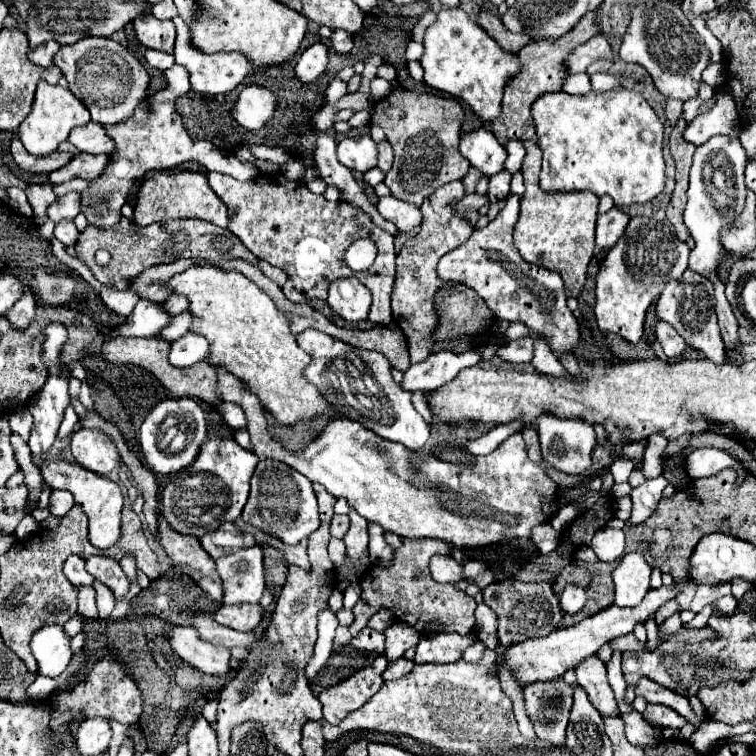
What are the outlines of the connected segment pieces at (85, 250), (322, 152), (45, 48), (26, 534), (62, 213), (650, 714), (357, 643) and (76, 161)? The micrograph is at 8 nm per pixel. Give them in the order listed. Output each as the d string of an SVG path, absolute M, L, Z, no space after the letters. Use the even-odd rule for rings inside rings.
M121 217L121 221L109 229L97 229L93 225L89 225L79 241L75 243L77 255L81 261L85 261L89 265L89 269L93 271L95 279L101 283L109 283L115 285L117 289L125 289L137 275L141 275L145 269L159 265L159 263L171 263L175 259L181 257L201 257L207 261L221 261L221 259L245 259L251 265L257 265L259 269L263 269L265 277L273 279L279 287L283 287L283 283L287 281L287 275L269 265L267 261L261 261L257 257L253 257L253 253L249 253L249 249L245 249L245 245L241 245L239 237L233 237L233 233L229 229L221 229L217 225L211 225L207 221L201 219L169 219L169 221L159 221L157 225L147 225L141 227L135 221L129 221L127 217ZM97 249L105 249L111 253L111 261L107 265L99 265L93 257L93 253Z
M321 135L321 139L317 141L317 147L313 151L313 159L315 159L315 167L321 173L321 179L325 179L329 185L335 185L341 189L343 193L343 201L349 201L351 205L363 209L365 213L369 213L375 221L375 225L379 225L381 229L389 231L391 235L397 233L397 227L389 221L385 221L375 205L369 203L369 199L365 197L365 193L361 191L361 187L357 185L351 169L345 169L345 165L341 165L335 157L335 141L331 135Z
M47 41L43 45L39 45L37 49L29 49L29 59L35 65L41 67L51 67L53 65L53 57L57 55L57 51L61 49L61 45L57 41Z
M26 514L16 527L15 532L17 538L20 541L23 541L23 539L29 539L29 537L31 537L31 535L33 535L37 529L40 529L40 527L33 519L31 514Z
M67 193L61 199L53 201L53 205L49 205L47 209L47 217L55 223L59 223L61 219L75 219L77 213L81 211L81 193Z
M647 705L643 717L651 725L661 725L661 727L683 727L685 725L685 717L677 717L677 713L673 713L673 709L665 705Z
M365 627L357 637L351 639L351 647L355 647L357 651L377 651L381 655L385 649L385 635Z
M79 153L63 169L57 169L57 171L49 173L49 181L53 185L57 185L57 183L71 181L75 177L97 179L97 175L101 175L105 171L105 165L109 165L109 155L87 155L87 153Z

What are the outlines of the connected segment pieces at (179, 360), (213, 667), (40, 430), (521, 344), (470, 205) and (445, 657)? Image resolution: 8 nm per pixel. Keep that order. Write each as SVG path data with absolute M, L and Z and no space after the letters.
M187 333L185 337L173 341L169 361L175 367L191 367L209 357L209 341L197 333Z
M175 627L169 631L169 643L183 661L207 675L225 675L231 669L231 653L225 647L197 637L199 635L187 627Z
M48 377L41 391L35 395L34 401L29 404L29 411L33 415L29 447L33 455L45 457L45 453L51 451L67 405L67 379Z
M523 337L523 339L517 339L517 341L509 341L507 345L503 345L499 349L497 355L511 361L511 363L527 363L533 357L533 339Z
M475 191L475 193L463 197L463 201L459 203L459 209L461 209L461 211L469 217L469 221L475 225L477 217L479 217L479 215L477 215L479 207L483 207L483 205L487 205L487 203L491 203L489 197L487 197L487 193L485 193L485 195L479 195L479 193Z
M435 633L419 641L415 663L453 663L461 659L465 647L471 643L469 635L459 633Z

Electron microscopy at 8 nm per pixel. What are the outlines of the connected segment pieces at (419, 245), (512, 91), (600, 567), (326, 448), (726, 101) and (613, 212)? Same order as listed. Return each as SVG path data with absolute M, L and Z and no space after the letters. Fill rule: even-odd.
M461 181L447 183L441 189L437 189L431 197L427 197L421 205L421 211L423 211L421 231L411 241L407 241L401 247L401 251L397 253L397 279L395 279L393 293L391 293L391 309L393 309L395 323L403 329L403 333L407 337L411 363L423 361L433 349L433 341L429 339L429 335L437 325L437 315L433 309L435 291L439 287L453 285L453 283L445 283L439 279L439 275L435 271L437 261L445 253L449 253L455 247L459 247L461 243L465 243L469 239L469 235L473 233L471 223L455 209L455 205L461 201L461 197L463 197Z
M587 13L569 33L561 35L557 41L533 41L531 45L523 47L517 57L521 61L521 73L517 73L517 77L511 77L505 85L505 97L503 97L503 105L501 105L501 117L497 117L497 121L493 121L491 131L493 135L499 139L499 143L505 143L507 139L531 139L535 141L535 125L533 125L533 117L531 117L531 105L537 97L541 97L543 93L553 93L553 91L561 91L567 73L565 67L565 59L573 53L573 49L577 49L577 45L583 45L585 41L589 41L591 37L599 35L601 29L597 29L597 13Z
M573 559L561 571L561 575L555 579L555 585L553 585L557 595L563 591L563 587L567 583L577 583L577 585L585 587L585 591L589 595L589 601L581 613L577 613L577 615L565 613L561 627L567 627L567 625L573 625L573 623L585 619L585 617L591 617L597 611L601 611L613 603L613 577L611 577L611 573L615 567L617 567L617 561L613 561L613 563L603 563L603 561L581 563L581 561Z
M221 367L217 369L217 395L243 409L253 453L259 459L287 463L309 481L321 483L333 497L345 497L349 507L367 521L375 521L401 537L431 537L457 547L483 547L509 537L529 537L535 525L553 517L557 485L537 463L529 461L521 433L505 439L493 453L475 457L473 465L455 465L377 437L347 417L333 417L301 451L289 451L269 435L257 395Z
M719 85L715 89L715 105L707 113L697 115L687 125L683 137L693 145L703 145L715 135L737 137L739 133L741 133L741 127L737 127L737 109L735 109L733 95Z
M613 207L607 213L599 215L597 217L597 247L603 251L611 249L623 235L627 223L629 223L629 215L619 207Z

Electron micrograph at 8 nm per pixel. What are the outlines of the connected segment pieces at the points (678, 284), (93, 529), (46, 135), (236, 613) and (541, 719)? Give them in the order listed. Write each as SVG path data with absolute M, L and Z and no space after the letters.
M687 269L681 279L671 281L663 289L663 295L661 295L663 303L661 303L661 297L657 299L657 315L659 315L659 319L673 325L677 329L677 333L687 341L687 345L703 351L705 357L709 357L713 363L725 363L725 343L719 333L717 315L715 315L713 307L701 307L703 301L699 301L699 299L707 297L707 293L709 295L713 293L713 285L709 283L709 279Z
M55 459L55 461L45 461L41 465L41 475L45 479L47 485L51 485L51 489L67 489L73 493L75 503L79 503L83 507L83 511L89 517L89 541L99 547L99 549L107 549L113 543L117 543L119 535L121 535L121 509L123 509L123 493L121 487L107 479L105 475L97 475L91 473L89 469L77 465L77 463L69 463L65 459Z
M39 81L33 109L25 117L23 125L17 127L17 135L31 155L41 157L41 155L49 155L57 151L59 143L63 143L69 137L69 131L77 125L85 125L87 121L89 121L89 111L81 105L81 101L77 101L77 97L73 97L69 87L49 85L47 81Z
M221 605L221 609L215 613L215 621L237 629L237 631L253 631L261 619L265 609L257 605Z
M563 677L551 681L535 681L525 687L525 711L533 723L535 735L553 747L565 745L565 731L571 713L575 685L567 685Z

